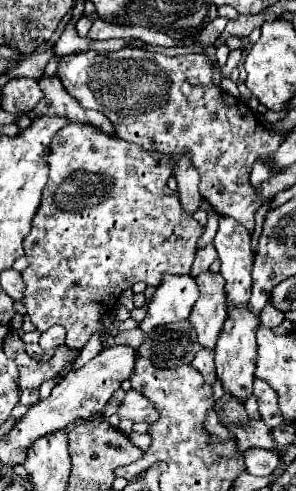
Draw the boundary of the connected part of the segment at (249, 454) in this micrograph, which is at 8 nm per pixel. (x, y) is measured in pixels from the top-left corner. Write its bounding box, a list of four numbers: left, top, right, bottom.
[245,449,279,475]

